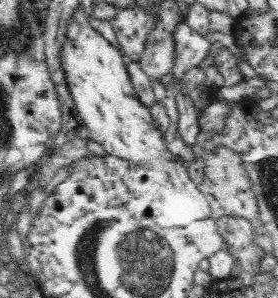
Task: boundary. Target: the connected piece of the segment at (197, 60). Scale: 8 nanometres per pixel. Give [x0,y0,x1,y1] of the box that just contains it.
[172,24,213,78]

